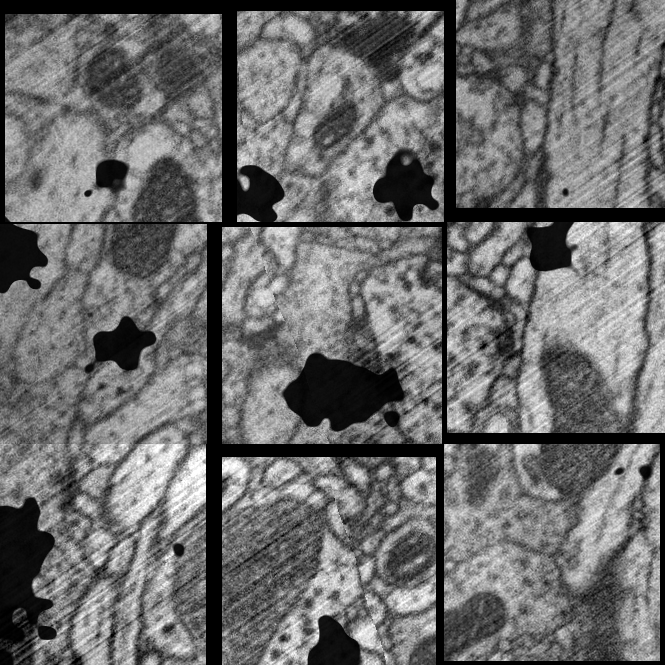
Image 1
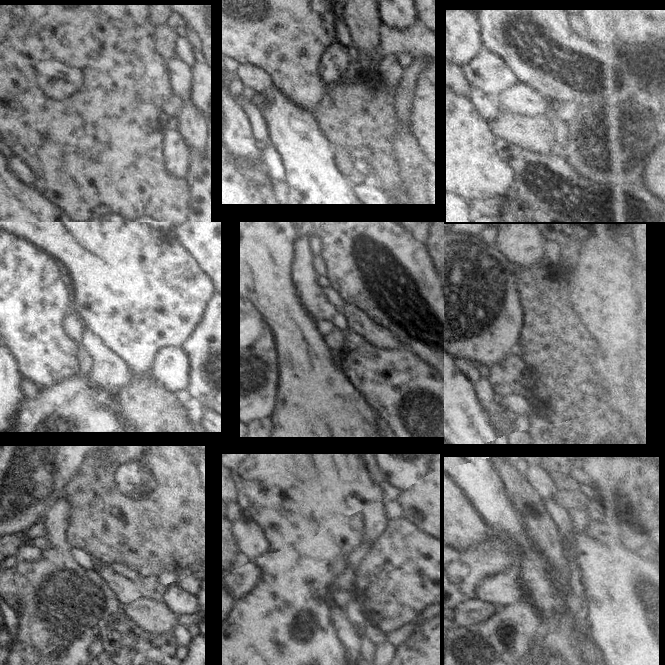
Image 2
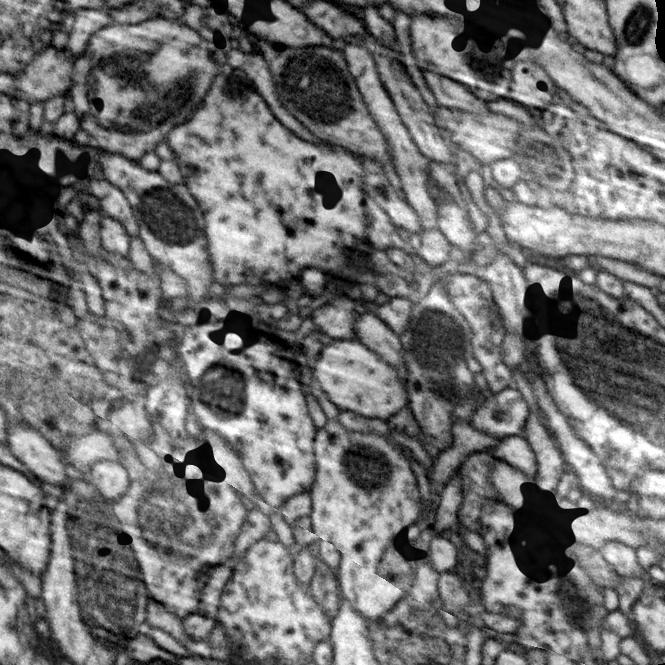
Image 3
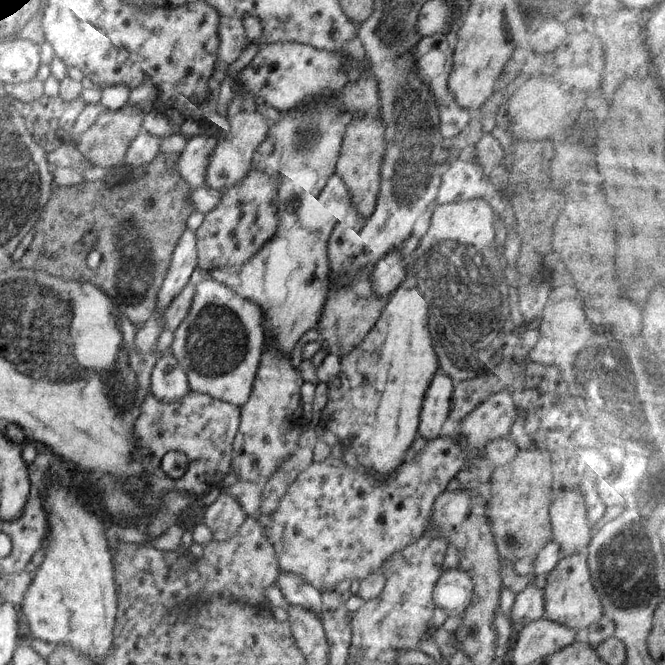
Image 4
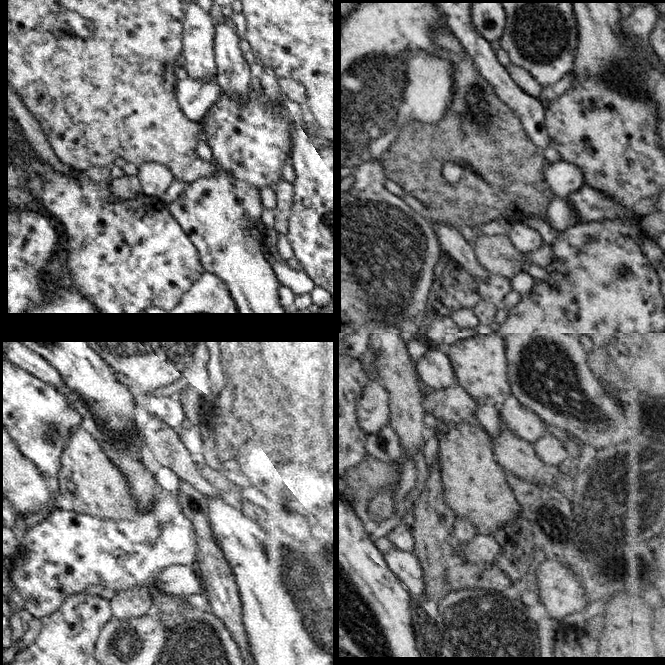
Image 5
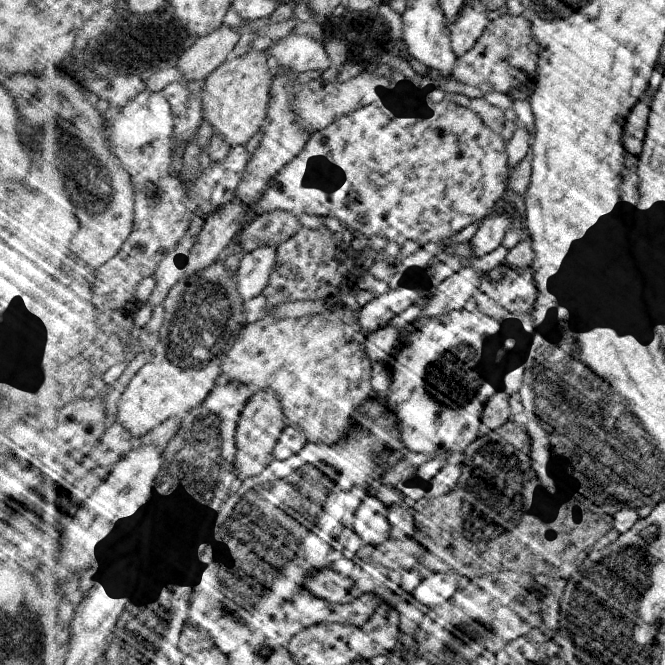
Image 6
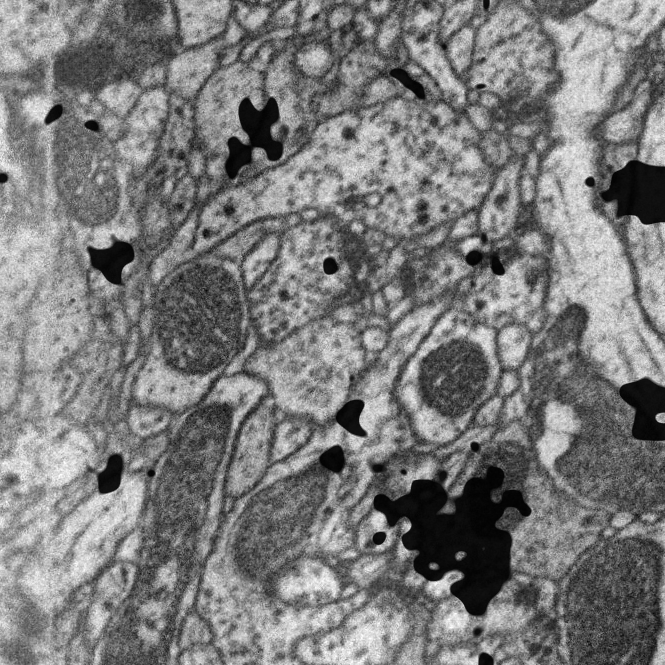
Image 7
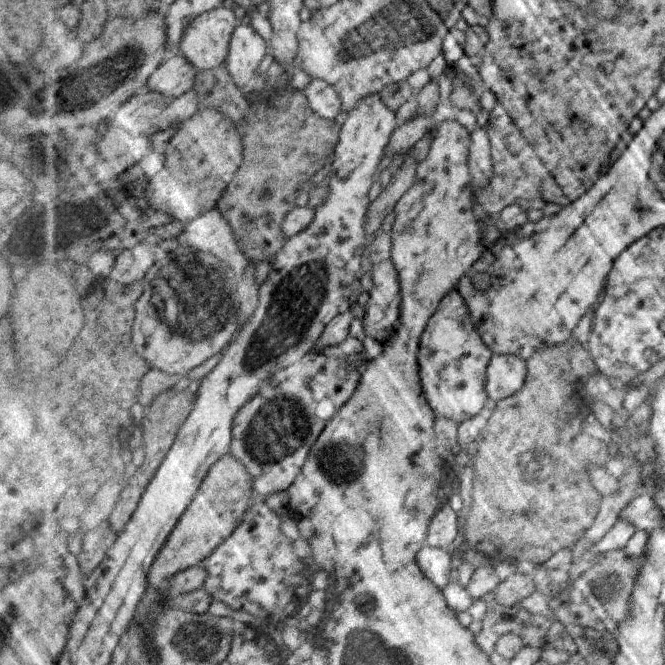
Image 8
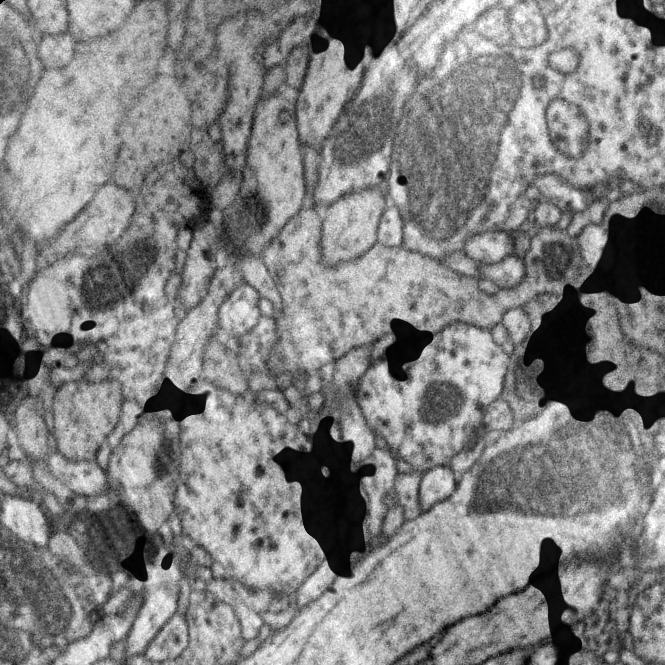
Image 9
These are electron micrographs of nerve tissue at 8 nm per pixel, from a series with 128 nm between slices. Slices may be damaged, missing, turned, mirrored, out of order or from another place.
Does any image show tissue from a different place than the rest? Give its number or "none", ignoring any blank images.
3

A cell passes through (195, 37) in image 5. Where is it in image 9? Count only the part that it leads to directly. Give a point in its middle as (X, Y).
(169, 644)

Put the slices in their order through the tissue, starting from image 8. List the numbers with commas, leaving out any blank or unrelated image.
8, 2, 5, 4, 7, 6, 9, 1

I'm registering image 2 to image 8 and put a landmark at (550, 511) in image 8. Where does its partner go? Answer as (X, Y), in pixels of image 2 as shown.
(122, 524)

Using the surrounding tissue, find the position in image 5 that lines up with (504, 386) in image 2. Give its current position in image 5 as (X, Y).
(165, 398)

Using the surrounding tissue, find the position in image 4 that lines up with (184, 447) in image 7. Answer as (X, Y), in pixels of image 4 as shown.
(423, 165)

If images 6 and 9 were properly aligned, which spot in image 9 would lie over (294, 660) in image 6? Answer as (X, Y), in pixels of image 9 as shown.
(565, 100)

